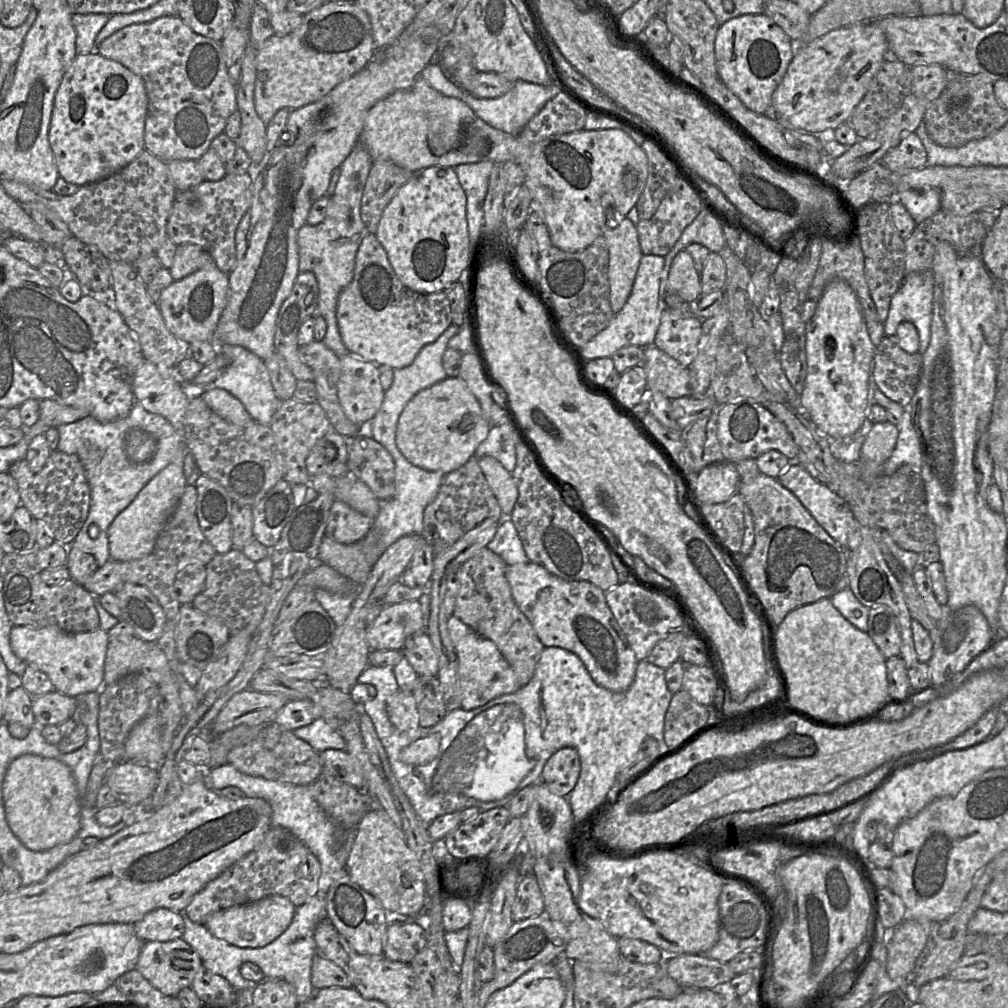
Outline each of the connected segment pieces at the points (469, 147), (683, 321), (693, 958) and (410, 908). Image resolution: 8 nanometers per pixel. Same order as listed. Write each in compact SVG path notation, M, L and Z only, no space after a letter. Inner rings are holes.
M418 77L413 85L408 89L401 89L394 92L393 94L378 101L369 109L359 142L365 146L373 161L391 161L411 172L419 172L431 166L455 167L460 164L476 163L480 161L491 161L497 165L501 165L507 161L519 164L525 173L525 181L523 184L529 188L532 194L535 206L534 209L540 209L541 213L543 214L543 220L548 227L549 235L553 245L563 251L568 252L576 252L588 247L596 238L603 236L605 231L617 227L618 224L626 218L631 208L636 206L636 203L644 190L648 175L648 160L644 150L642 149L641 145L638 145L626 132L621 129L581 129L567 134L554 135L537 143L522 141L517 137L517 135L511 135L490 126L477 115L475 115L472 109L469 108L464 102L457 98L441 94L440 92L433 89L422 77ZM627 167L632 167L637 172L637 184L634 188L627 188L623 183L623 174Z
M665 308L653 344L682 366L689 367L697 355L701 332L701 319Z
M680 954L668 961L657 963L662 965L668 975L683 988L713 988L718 984L730 982L736 975L727 963L707 957L706 954Z
M381 809L367 813L355 830L346 870L352 881L374 896L390 916L390 922L416 919L419 924L426 917L426 883L415 853L408 847L403 832Z

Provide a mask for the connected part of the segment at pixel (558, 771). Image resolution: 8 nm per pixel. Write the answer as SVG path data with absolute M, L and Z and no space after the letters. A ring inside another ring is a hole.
M572 747L557 750L545 763L540 782L558 796L568 798L580 775L581 763L578 752Z

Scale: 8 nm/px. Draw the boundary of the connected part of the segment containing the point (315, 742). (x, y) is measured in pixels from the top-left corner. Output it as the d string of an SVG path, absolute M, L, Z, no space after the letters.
M322 717L317 718L307 726L293 730L293 733L309 743L317 752L327 749L345 750L344 738Z

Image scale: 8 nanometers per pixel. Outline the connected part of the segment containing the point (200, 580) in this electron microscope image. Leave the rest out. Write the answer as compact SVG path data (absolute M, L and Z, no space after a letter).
M189 563L175 576L174 589L180 604L192 604L203 590L206 580L206 567L202 563Z

